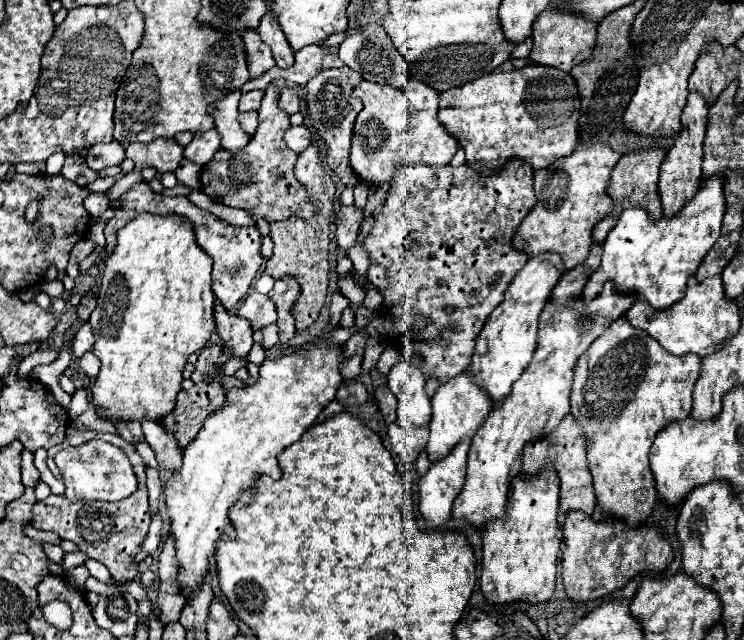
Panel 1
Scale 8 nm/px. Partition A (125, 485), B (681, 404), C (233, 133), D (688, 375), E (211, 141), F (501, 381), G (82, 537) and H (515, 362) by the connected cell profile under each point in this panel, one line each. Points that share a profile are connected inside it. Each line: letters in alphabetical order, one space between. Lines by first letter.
A
B D
C
E
F H
G

